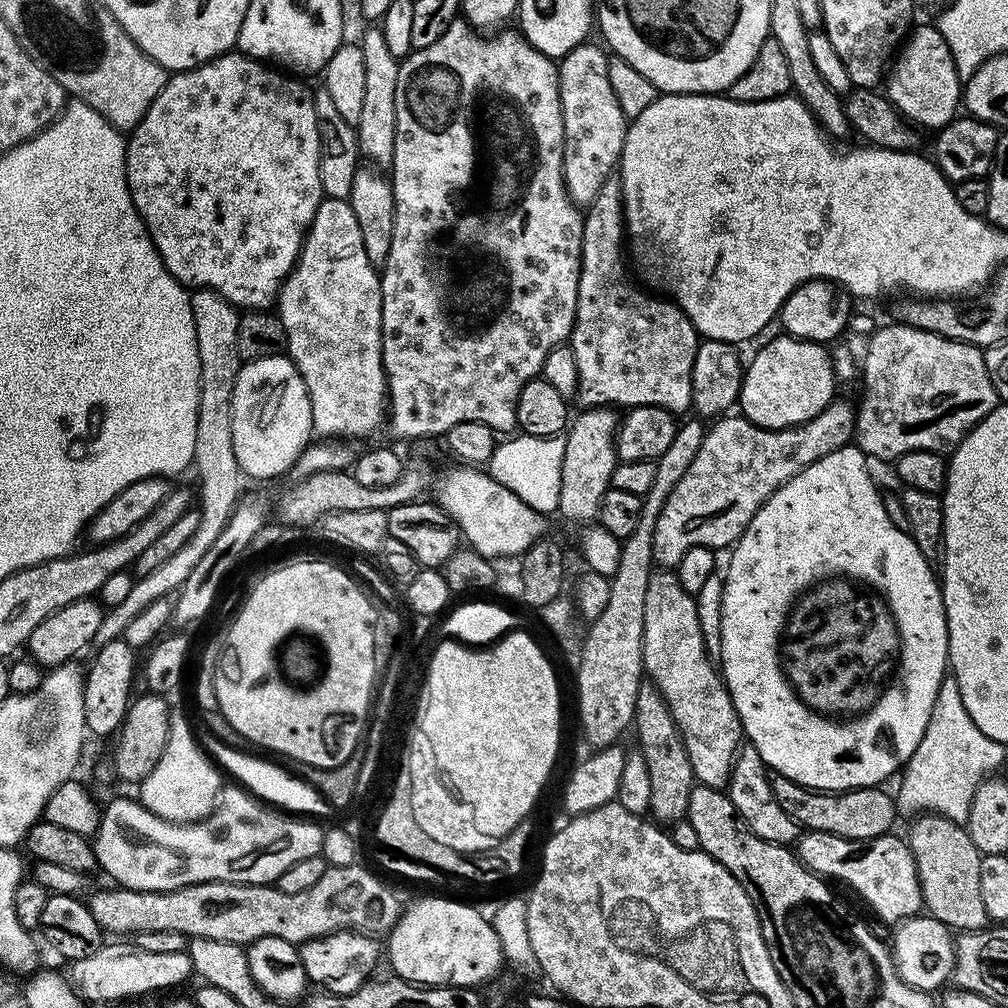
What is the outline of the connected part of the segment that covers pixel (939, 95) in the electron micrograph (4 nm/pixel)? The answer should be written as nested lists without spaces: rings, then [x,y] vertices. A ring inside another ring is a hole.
[[[920,26],[911,31],[889,69],[885,86],[888,100],[911,125],[939,130],[955,117],[962,82],[939,27]]]

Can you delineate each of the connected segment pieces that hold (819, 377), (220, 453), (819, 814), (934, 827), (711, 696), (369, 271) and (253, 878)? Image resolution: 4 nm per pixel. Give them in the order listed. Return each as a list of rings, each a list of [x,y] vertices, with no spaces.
[[[779,335],[769,344],[762,345],[757,350],[756,357],[750,362],[748,360],[743,369],[738,408],[744,419],[754,422],[759,428],[797,428],[798,425],[810,422],[815,416],[822,414],[824,407],[831,404],[837,395],[838,381],[832,369],[829,349],[815,340],[799,340],[797,336]]]
[[[209,288],[195,289],[190,295],[190,310],[194,314],[194,334],[198,338],[198,362],[200,363],[200,393],[198,394],[198,434],[194,436],[194,458],[192,464],[196,468],[196,476],[200,479],[200,492],[198,488],[198,508],[200,504],[200,517],[196,520],[196,529],[190,532],[186,543],[180,547],[162,566],[150,570],[150,574],[133,579],[130,586],[130,594],[124,601],[118,602],[118,606],[108,608],[102,618],[102,626],[98,626],[98,634],[95,643],[105,644],[111,640],[121,639],[130,624],[131,619],[150,606],[150,602],[160,598],[162,594],[179,592],[180,587],[190,578],[190,573],[194,571],[194,566],[202,562],[202,554],[214,546],[218,534],[226,526],[226,522],[231,518],[232,511],[236,508],[238,501],[245,495],[244,483],[246,477],[242,466],[238,466],[238,458],[234,458],[234,430],[232,429],[232,399],[234,398],[234,382],[238,378],[242,367],[240,351],[238,350],[238,322],[241,313],[226,298],[222,298],[214,290]]]
[[[774,771],[768,772],[768,785],[772,791],[774,802],[794,818],[794,822],[800,825],[801,829],[809,832],[825,832],[841,836],[847,840],[873,840],[879,836],[889,835],[893,831],[892,823],[898,817],[898,805],[890,791],[883,792],[883,787],[874,788],[852,788],[848,792],[817,792],[815,788],[803,788],[798,782],[786,778],[786,774],[778,774]]]
[[[924,814],[912,824],[912,833],[906,836],[908,849],[916,863],[918,882],[927,915],[940,920],[957,933],[973,932],[989,927],[986,906],[982,906],[982,894],[978,886],[978,870],[981,854],[970,842],[970,834],[963,823],[945,816]]]
[[[656,570],[649,578],[644,624],[644,669],[674,714],[674,722],[690,754],[697,781],[711,788],[727,789],[732,762],[742,744],[740,719],[698,626],[696,597],[686,594],[675,571]]]
[[[321,199],[300,248],[300,257],[280,288],[278,315],[288,331],[287,355],[310,394],[313,433],[320,438],[348,438],[344,436],[368,436],[379,424],[381,427],[386,416],[388,380],[382,362],[380,272],[366,258],[362,229],[348,200]]]
[[[221,787],[220,794],[216,797],[215,808],[203,820],[193,820],[190,824],[175,824],[172,820],[158,818],[158,814],[144,807],[136,798],[112,800],[108,805],[105,803],[94,837],[97,865],[101,869],[105,868],[112,879],[109,881],[115,882],[119,887],[169,892],[182,886],[211,880],[231,884],[272,884],[282,874],[282,870],[290,870],[294,862],[321,855],[320,847],[324,841],[325,829],[316,825],[319,823],[281,814],[265,806],[243,787],[232,787],[236,788]]]

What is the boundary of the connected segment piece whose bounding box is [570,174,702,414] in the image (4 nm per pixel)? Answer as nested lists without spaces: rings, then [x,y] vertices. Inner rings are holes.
[[[614,174],[606,178],[606,182],[602,182],[598,198],[594,198],[594,202],[587,205],[583,217],[578,306],[570,337],[570,347],[578,374],[575,399],[581,400],[584,408],[619,406],[627,410],[638,406],[658,406],[673,414],[681,414],[680,412],[686,410],[688,412],[693,407],[691,375],[702,337],[687,314],[676,305],[675,300],[661,298],[651,291],[643,292],[642,289],[636,288],[635,282],[632,281],[632,276],[624,265],[626,229],[619,175]]]

